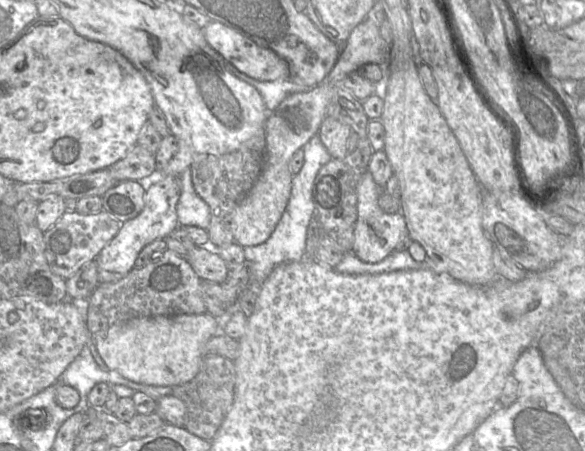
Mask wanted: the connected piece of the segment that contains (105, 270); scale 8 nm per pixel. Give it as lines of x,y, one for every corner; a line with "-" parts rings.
165,176
150,186
145,192
145,204
142,211
135,218
123,222
119,232
97,256
99,284
117,282
124,278
135,268
135,261
145,246
156,239
164,239
174,233
179,227
177,203
180,192
179,176

